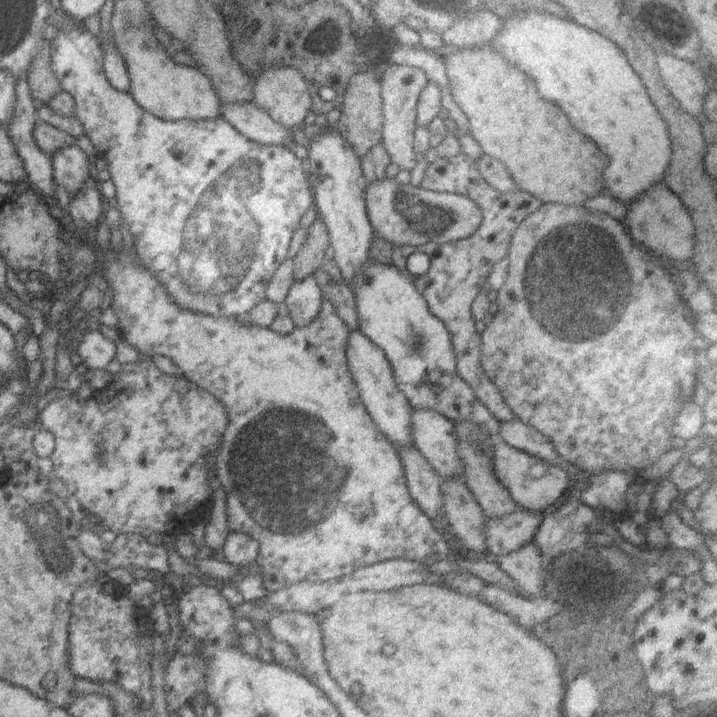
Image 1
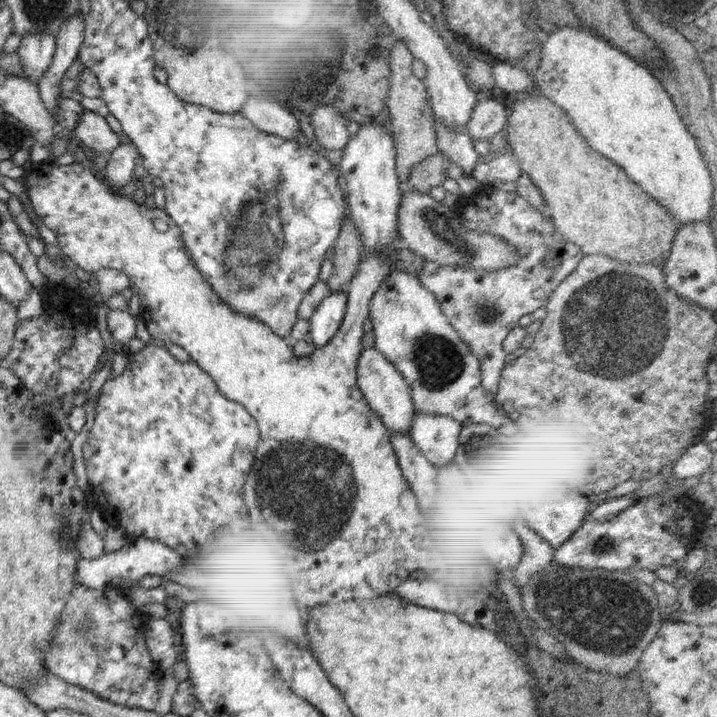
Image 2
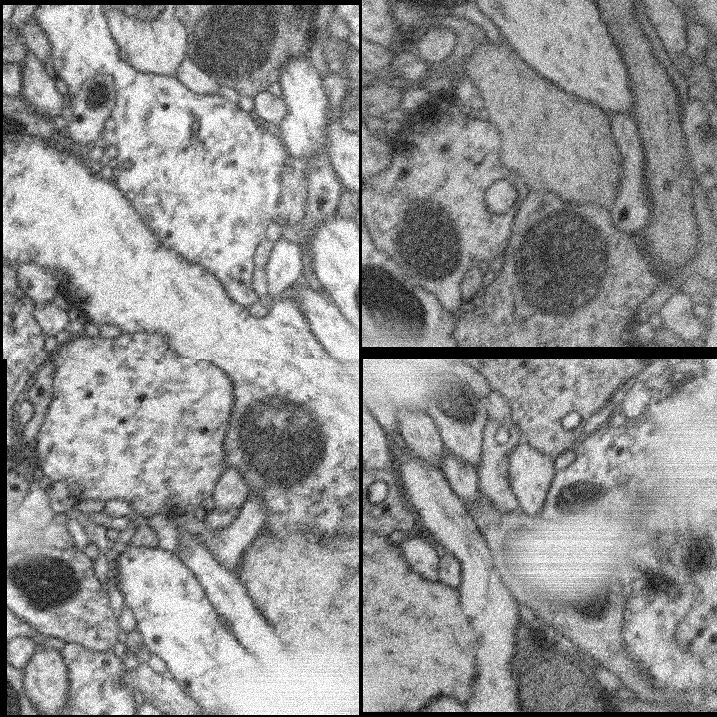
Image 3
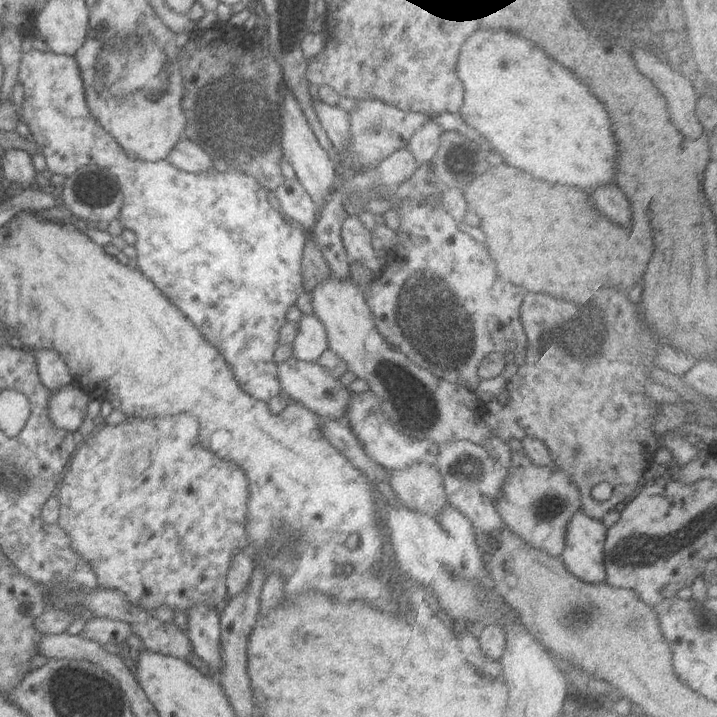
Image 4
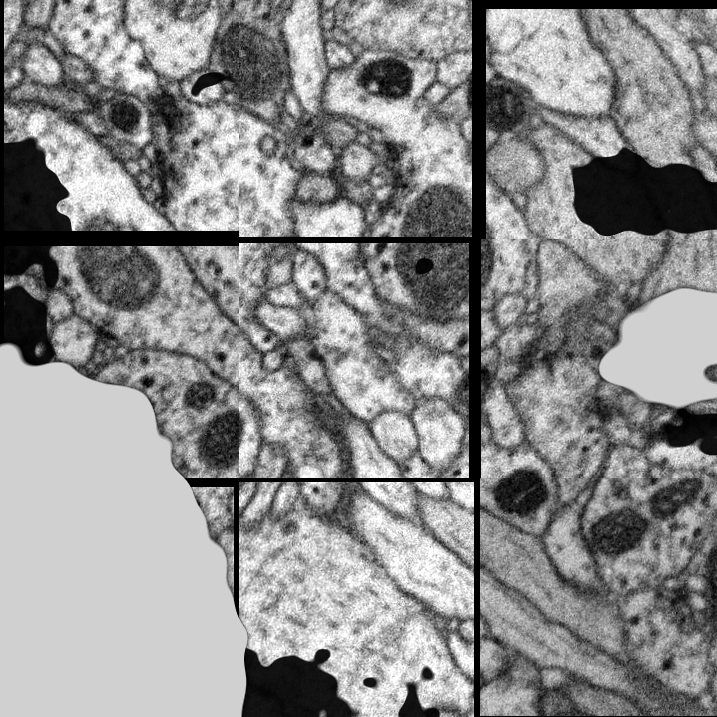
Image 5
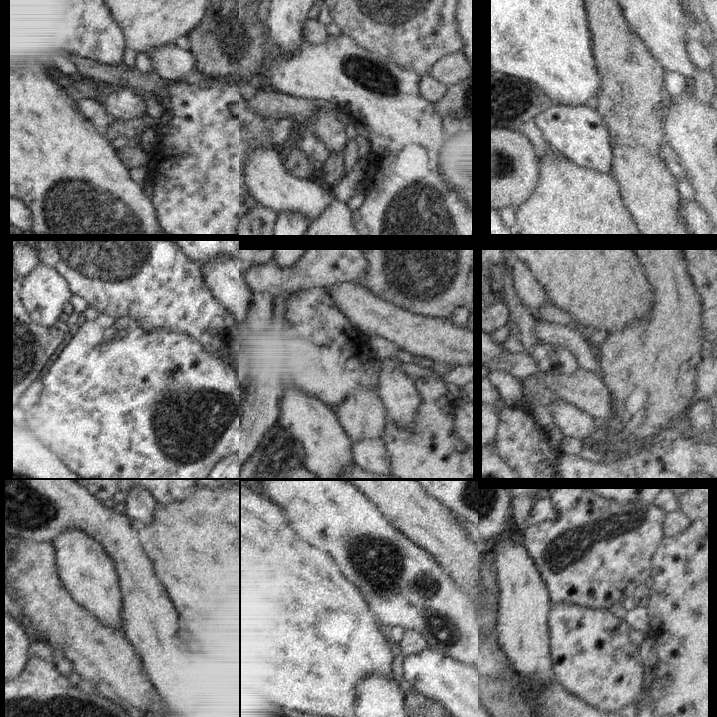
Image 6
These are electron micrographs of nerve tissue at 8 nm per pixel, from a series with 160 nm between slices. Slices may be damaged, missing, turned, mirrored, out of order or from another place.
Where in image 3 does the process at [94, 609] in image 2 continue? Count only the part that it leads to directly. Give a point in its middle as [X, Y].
[50, 587]

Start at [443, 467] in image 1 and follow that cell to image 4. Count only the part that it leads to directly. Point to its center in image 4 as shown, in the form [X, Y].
[388, 447]

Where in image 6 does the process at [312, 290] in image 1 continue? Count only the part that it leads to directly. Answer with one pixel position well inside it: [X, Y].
[290, 229]

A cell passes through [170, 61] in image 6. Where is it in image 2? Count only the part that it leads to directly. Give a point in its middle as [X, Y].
[275, 119]

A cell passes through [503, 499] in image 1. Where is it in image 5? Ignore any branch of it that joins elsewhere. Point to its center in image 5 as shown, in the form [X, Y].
[440, 433]

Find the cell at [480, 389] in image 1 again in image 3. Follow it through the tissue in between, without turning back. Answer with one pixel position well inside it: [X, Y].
[428, 210]

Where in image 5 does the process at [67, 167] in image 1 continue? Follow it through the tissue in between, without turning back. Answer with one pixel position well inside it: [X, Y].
[39, 66]

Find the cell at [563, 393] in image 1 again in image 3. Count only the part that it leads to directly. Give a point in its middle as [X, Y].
[555, 330]

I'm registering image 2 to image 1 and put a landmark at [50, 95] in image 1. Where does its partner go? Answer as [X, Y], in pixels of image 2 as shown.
[93, 83]

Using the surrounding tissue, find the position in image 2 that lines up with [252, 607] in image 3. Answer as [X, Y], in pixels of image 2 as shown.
[303, 654]

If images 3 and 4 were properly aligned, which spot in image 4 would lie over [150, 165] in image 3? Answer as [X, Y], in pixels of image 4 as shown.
[168, 253]

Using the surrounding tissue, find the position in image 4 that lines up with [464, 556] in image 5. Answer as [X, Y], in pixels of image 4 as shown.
[493, 570]

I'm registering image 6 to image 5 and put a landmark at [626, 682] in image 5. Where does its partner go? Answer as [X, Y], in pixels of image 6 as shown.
[560, 704]

